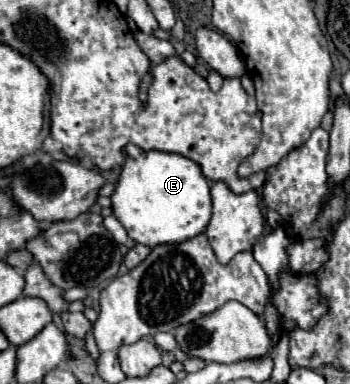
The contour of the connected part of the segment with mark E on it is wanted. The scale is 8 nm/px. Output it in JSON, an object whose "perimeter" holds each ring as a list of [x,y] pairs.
{"perimeter":[[[136,145],[126,147],[126,163],[112,195],[114,217],[128,235],[142,245],[172,245],[204,233],[212,217],[208,179],[196,161],[164,151],[144,151]]]}

